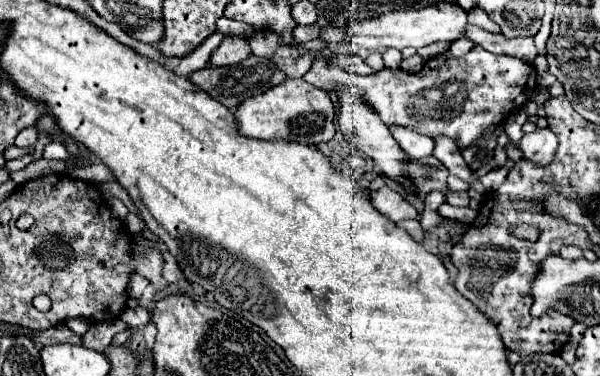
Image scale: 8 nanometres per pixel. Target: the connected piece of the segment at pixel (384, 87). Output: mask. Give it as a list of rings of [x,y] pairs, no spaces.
[[[475,46],[465,58],[441,54],[425,62],[423,70],[411,74],[405,70],[381,70],[371,76],[355,76],[327,62],[325,56],[313,58],[305,82],[321,86],[321,90],[337,94],[339,88],[357,86],[361,96],[387,126],[405,126],[419,134],[437,138],[449,136],[459,148],[469,148],[491,124],[501,124],[513,110],[521,108],[533,94],[537,82],[535,68],[513,56],[495,56],[481,46]]]

